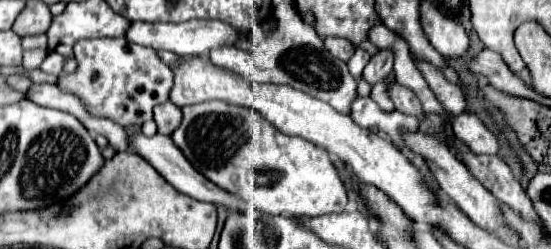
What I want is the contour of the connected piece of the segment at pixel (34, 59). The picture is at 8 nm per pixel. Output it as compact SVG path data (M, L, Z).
M41 49L25 51L25 55L23 55L23 67L27 67L27 69L39 67L39 63L45 59L45 55L47 55L47 51L41 51Z

